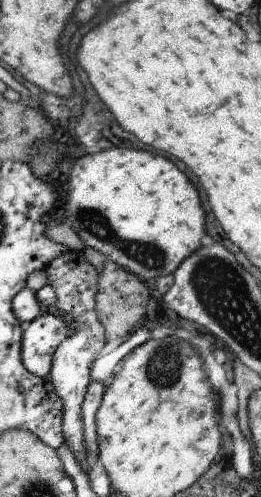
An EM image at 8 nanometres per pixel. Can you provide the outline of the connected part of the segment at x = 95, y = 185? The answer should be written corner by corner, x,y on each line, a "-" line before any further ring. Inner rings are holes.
114,147
104,153
96,151
92,155
75,158
66,171
69,177
68,197
66,202
62,202
66,224
85,241
86,246
100,251
147,284
165,275
174,275
190,255
200,250
200,239
206,233
206,213
200,205
196,187
170,159
144,149
136,151

